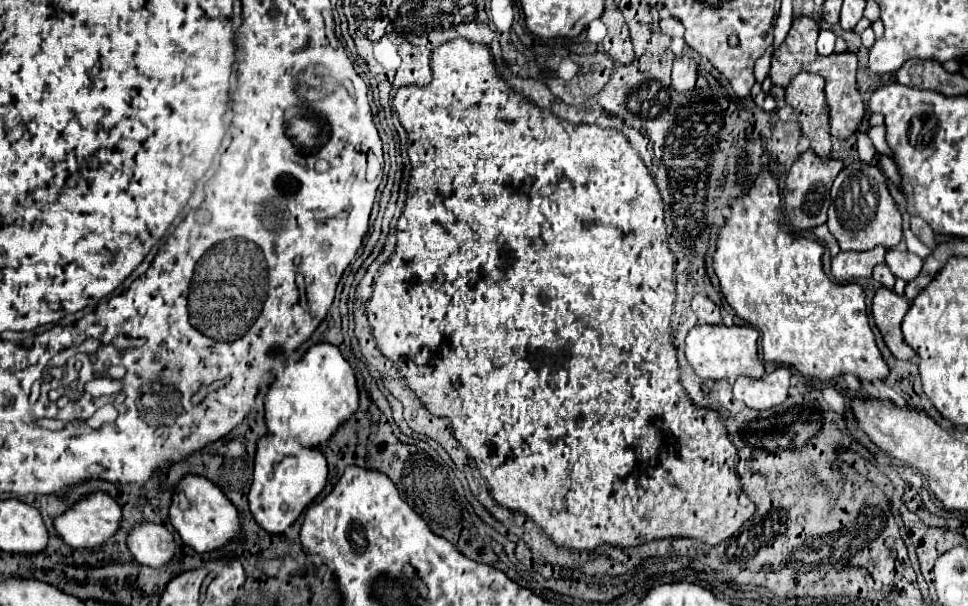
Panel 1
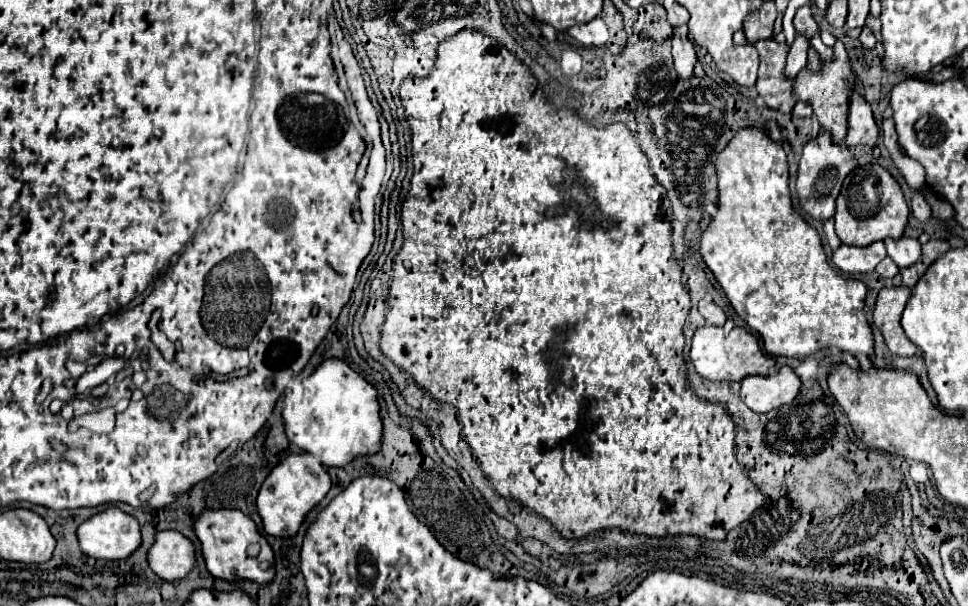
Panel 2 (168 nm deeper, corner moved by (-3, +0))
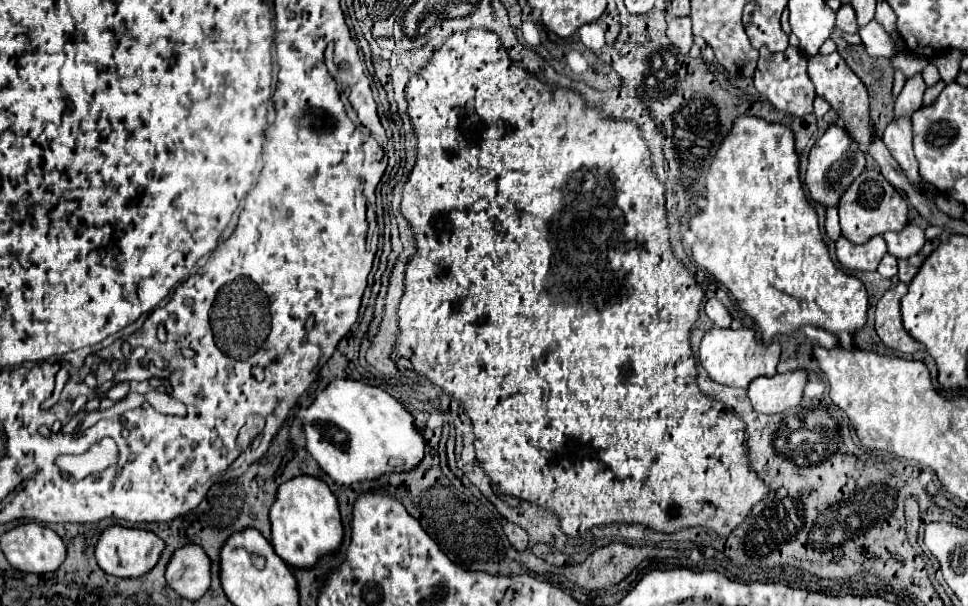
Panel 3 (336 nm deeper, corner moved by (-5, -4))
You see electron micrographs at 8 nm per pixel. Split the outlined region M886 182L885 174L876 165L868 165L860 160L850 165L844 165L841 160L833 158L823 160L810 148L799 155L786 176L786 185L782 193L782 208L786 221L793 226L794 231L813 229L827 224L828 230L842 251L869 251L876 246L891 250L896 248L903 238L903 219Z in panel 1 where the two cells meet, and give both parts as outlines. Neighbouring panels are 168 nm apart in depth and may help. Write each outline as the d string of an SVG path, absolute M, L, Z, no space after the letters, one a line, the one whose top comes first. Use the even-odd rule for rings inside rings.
M812 148L808 149L791 165L786 176L786 185L782 193L782 208L794 231L813 229L816 226L827 224L827 211L831 205L830 190L834 179L844 163L838 159L823 160L816 155Z
M854 161L845 165L830 190L827 226L842 251L869 251L876 246L896 248L903 238L902 215L892 198L885 174L873 164Z

